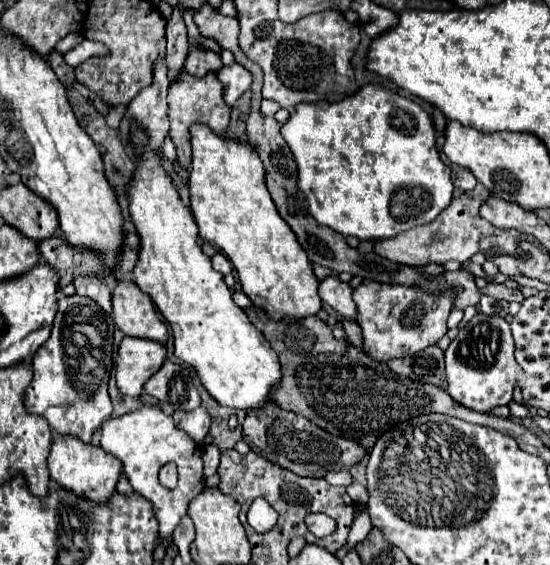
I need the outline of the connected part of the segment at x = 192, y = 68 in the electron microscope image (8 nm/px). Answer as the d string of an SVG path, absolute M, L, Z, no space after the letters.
M195 44L191 46L189 50L189 56L185 60L185 70L193 76L205 76L207 72L211 70L219 70L223 64L221 64L221 56L211 52L211 50L205 50L201 44Z

